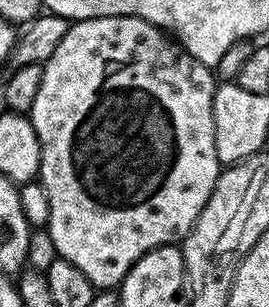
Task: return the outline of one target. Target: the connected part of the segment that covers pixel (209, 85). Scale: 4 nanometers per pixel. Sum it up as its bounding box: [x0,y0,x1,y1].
[30,16,222,289]

